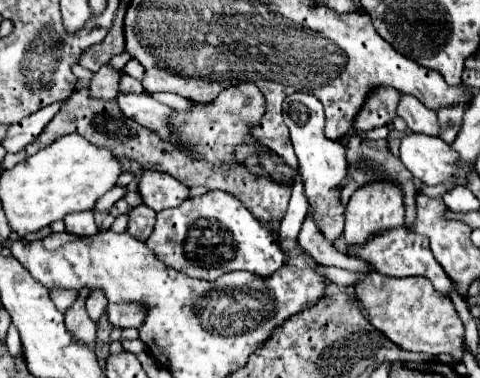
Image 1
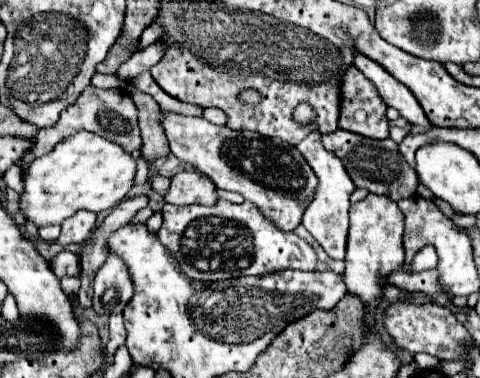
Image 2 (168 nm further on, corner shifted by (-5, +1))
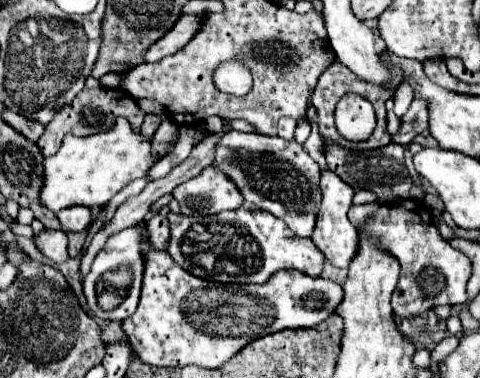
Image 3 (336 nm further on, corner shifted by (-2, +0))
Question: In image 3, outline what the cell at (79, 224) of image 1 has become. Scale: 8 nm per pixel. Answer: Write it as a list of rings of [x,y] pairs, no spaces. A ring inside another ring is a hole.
[[[68,207],[68,211],[56,213],[64,231],[84,231],[92,221],[88,207]]]

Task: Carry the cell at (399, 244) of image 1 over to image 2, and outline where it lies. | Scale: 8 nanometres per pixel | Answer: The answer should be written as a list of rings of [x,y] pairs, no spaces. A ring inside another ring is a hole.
[[[423,246],[411,260],[411,272],[423,272],[437,266],[437,252],[433,246]]]

